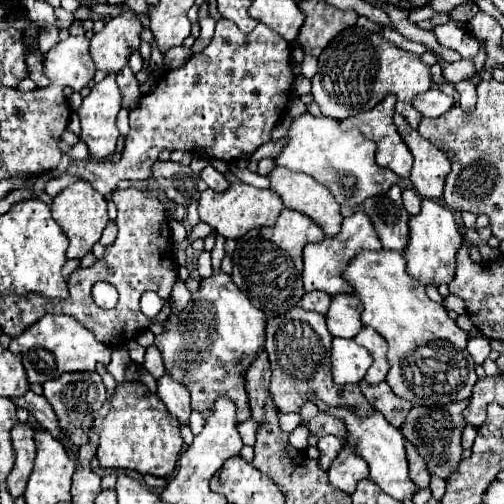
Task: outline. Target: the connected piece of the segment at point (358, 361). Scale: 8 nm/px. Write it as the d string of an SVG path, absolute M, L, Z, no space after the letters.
M334 338L332 342L332 376L336 384L356 384L364 378L366 370L372 364L372 356L368 350L354 342L354 338Z

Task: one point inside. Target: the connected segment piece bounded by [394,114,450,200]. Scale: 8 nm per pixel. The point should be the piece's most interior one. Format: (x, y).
(431, 166)

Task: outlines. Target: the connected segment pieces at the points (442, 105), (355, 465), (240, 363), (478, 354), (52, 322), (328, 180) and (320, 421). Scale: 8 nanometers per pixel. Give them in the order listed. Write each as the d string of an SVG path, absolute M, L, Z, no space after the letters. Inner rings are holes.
M430 88L428 92L418 94L418 96L412 100L412 106L414 106L422 116L436 118L436 116L442 116L444 112L448 112L448 110L454 106L454 100L452 100L452 96L446 96L446 94L442 94L440 90Z
M346 444L336 456L336 460L332 462L328 476L330 476L332 486L352 494L352 490L356 490L356 484L362 478L368 478L368 464L362 456L356 454L354 446Z
M220 270L210 278L204 278L200 290L192 294L192 308L188 310L188 314L182 314L182 324L172 326L170 322L166 322L164 326L166 330L156 336L156 346L162 352L166 370L172 370L172 376L180 378L180 382L188 386L192 408L208 416L208 410L212 408L216 396L228 394L236 402L238 422L250 418L244 372L256 356L256 350L264 346L264 312L254 308L248 296L240 292L238 286L232 282L232 278Z
M478 334L478 336L468 340L468 352L470 352L470 356L474 358L476 364L482 364L488 358L490 350L492 350L490 348L490 338L486 338L482 334Z
M44 314L36 324L26 328L20 336L14 336L10 350L22 356L22 364L28 374L28 382L44 384L52 378L58 378L62 372L84 372L94 370L96 364L110 362L110 348L94 338L94 334L84 328L70 314Z
M302 114L298 116L290 130L288 130L288 144L284 146L282 154L276 158L278 166L286 166L294 172L304 172L328 186L340 206L356 206L362 204L366 198L376 196L388 186L398 184L400 178L388 170L376 164L374 160L374 150L376 144L368 138L362 138L364 134L358 128L350 130L340 130L340 121L326 118L326 116L312 116L312 114ZM344 178L352 178L350 186L344 186Z
M318 412L314 418L310 420L302 420L300 426L306 426L310 430L310 436L326 436L326 434L332 434L332 436L338 436L342 440L348 438L348 430L346 430L346 424L344 420L336 418L336 416L330 416L326 412Z

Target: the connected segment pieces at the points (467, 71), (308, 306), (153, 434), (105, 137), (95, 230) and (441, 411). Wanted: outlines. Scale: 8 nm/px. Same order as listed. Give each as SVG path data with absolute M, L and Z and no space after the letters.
M458 60L458 62L452 62L452 64L446 64L444 70L444 80L448 84L454 84L454 82L460 82L464 78L470 78L476 74L476 68L474 68L474 62L472 60Z
M312 290L312 292L306 292L300 300L300 306L304 310L314 310L314 312L320 312L320 314L326 314L328 310L328 302L332 300L330 294L322 292L322 290Z
M122 382L110 400L110 412L104 418L96 418L92 430L100 436L96 458L100 468L130 468L140 474L152 474L168 478L182 448L182 436L178 420L170 416L168 408L156 394L152 394L144 382Z
M108 74L98 82L92 92L82 100L78 118L82 126L80 138L86 142L90 156L102 160L114 154L116 140L120 136L116 128L116 114L122 108L122 94L116 84L116 74Z
M76 180L68 188L64 188L52 202L52 218L58 222L62 232L68 236L70 244L66 250L68 258L82 258L86 252L92 250L92 246L100 240L102 230L108 224L106 214L106 200L104 196L86 180Z
M468 400L452 402L452 404L446 404L442 408L438 408L438 406L414 406L408 412L404 424L400 426L400 432L404 434L404 438L418 446L420 456L426 460L432 476L440 476L440 478L448 480L448 476L456 470L458 462L462 460L460 458L460 454L462 454L460 436L462 436L462 428L466 426L464 416L462 416L466 406L468 406Z

